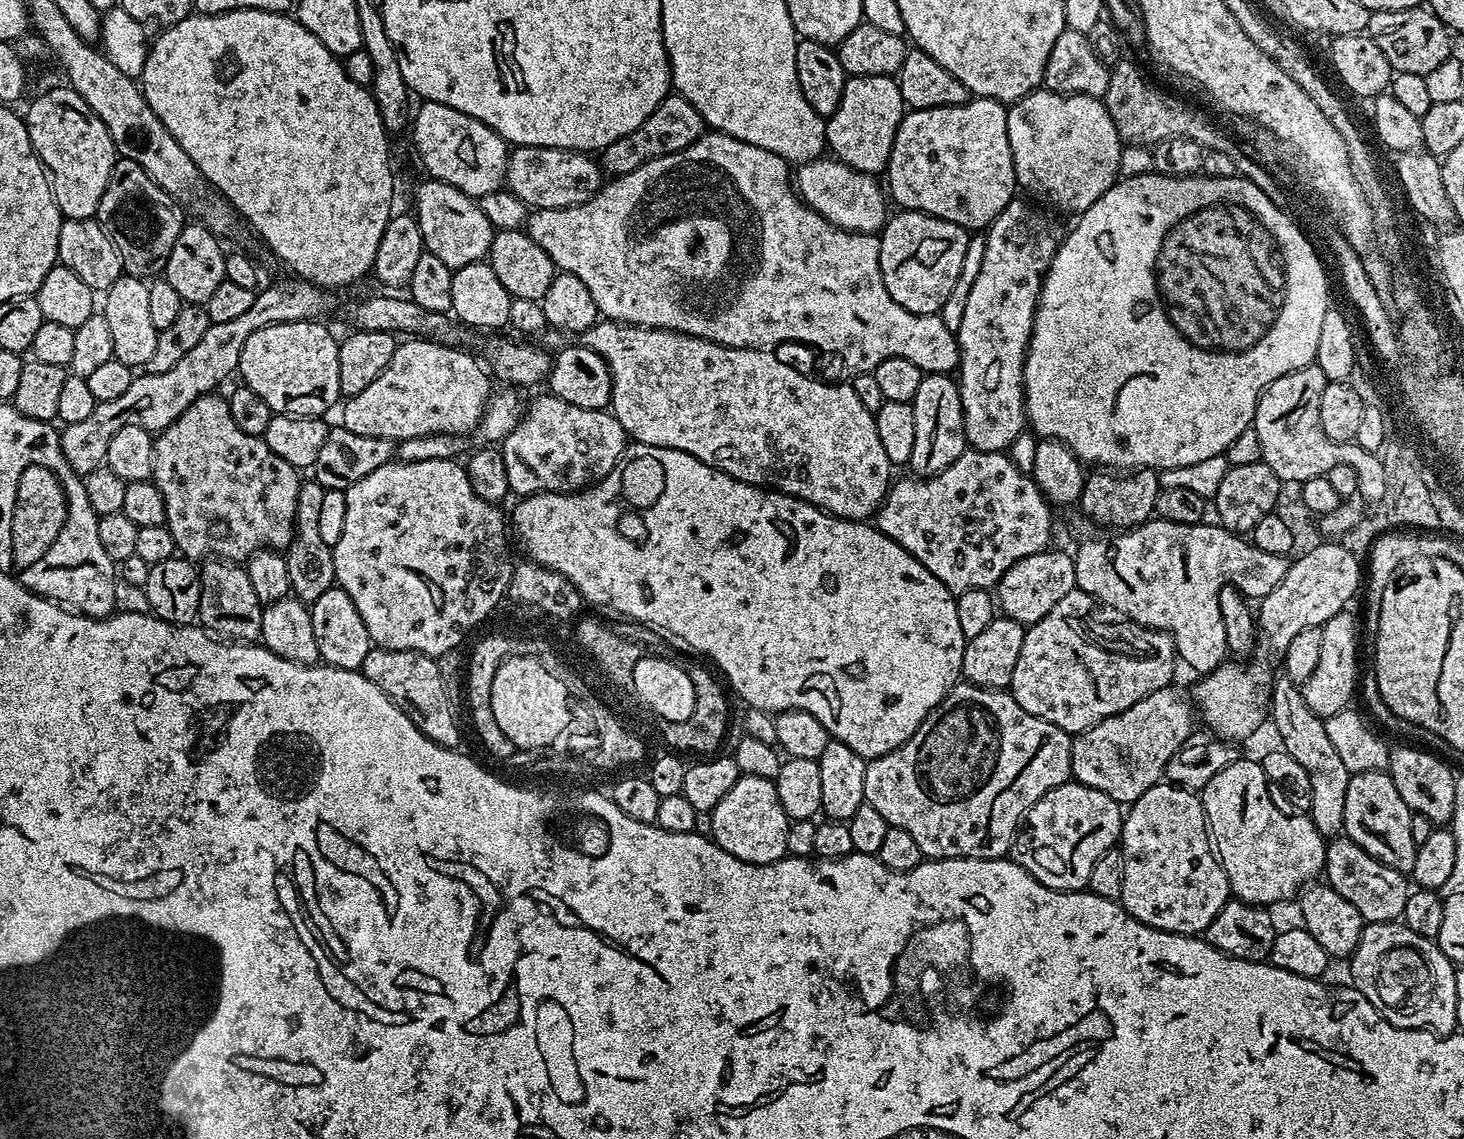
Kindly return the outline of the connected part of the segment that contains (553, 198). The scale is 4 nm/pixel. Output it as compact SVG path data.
M522 144L508 153L504 184L507 191L522 198L522 202L526 202L532 210L578 206L602 187L601 165L595 159L592 161L592 158L582 152L571 152L568 148Z

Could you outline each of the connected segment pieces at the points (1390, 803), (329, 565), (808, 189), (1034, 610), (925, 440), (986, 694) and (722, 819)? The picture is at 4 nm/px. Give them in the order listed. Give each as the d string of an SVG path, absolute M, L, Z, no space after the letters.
M1387 771L1362 772L1349 775L1346 786L1346 810L1343 835L1349 836L1366 854L1378 858L1394 870L1411 874L1414 870L1416 843L1410 834L1412 811L1402 802L1402 794L1394 787Z
M315 478L305 479L301 483L298 490L296 535L292 537L292 542L286 549L291 595L309 606L314 602L318 602L318 598L322 598L322 594L326 594L326 590L330 590L336 584L332 545L327 544L322 539L322 533L318 530L322 494L325 491Z
M821 158L818 160L807 160L799 165L794 172L794 188L801 200L808 207L813 208L822 218L826 218L835 228L844 228L848 232L870 232L879 233L886 223L886 217L890 209L884 205L886 192L883 187L876 185L875 175L859 172L850 166L846 166L842 161L835 158Z
M1048 548L1038 554L1019 559L1006 570L996 587L996 598L1003 615L1025 626L1033 624L1044 618L1066 594L1075 591L1075 557L1070 552L1054 549Z
M925 374L911 402L914 410L914 450L907 462L917 477L936 476L966 450L960 385L948 374Z
M967 682L957 683L956 687L948 691L948 696L934 711L927 716L914 730L914 734L905 744L898 746L898 750L890 750L890 754L882 754L878 758L868 761L866 766L866 790L864 803L874 806L882 818L886 818L889 828L907 830L918 841L922 854L934 860L999 860L1009 855L1014 843L1014 837L1021 827L1022 821L1034 802L1042 799L1050 790L1069 783L1072 774L1072 741L1069 733L1063 732L1058 726L1038 718L1034 714L1026 714L1022 706L1011 694L1011 691L999 688L979 688L976 684Z
M741 775L734 787L711 810L713 816L713 834L711 839L726 850L726 854L734 854L742 862L751 864L773 864L788 855L786 850L786 834L790 823L786 810L782 810L782 802L778 802L778 790L775 780Z

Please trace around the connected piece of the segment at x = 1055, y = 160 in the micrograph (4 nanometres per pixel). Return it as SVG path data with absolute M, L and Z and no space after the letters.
M1037 90L1026 94L1020 100L1007 105L1006 134L1010 138L1010 154L1014 162L1017 185L1029 192L1033 201L1057 208L1060 212L1084 212L1106 190L1117 183L1120 176L1120 150L1122 141L1103 99L1095 96L1065 96L1062 92Z

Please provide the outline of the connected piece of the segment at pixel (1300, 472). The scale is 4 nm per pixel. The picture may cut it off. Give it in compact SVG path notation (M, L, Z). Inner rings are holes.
M1315 362L1302 366L1290 374L1282 374L1260 396L1252 427L1262 442L1262 460L1285 485L1301 486L1308 479L1325 476L1339 464L1351 466L1358 474L1358 493L1370 503L1379 505L1386 494L1384 461L1370 450L1362 450L1355 442L1343 444L1326 438L1322 418L1318 418L1318 405L1322 403L1322 390L1329 384L1326 374Z

